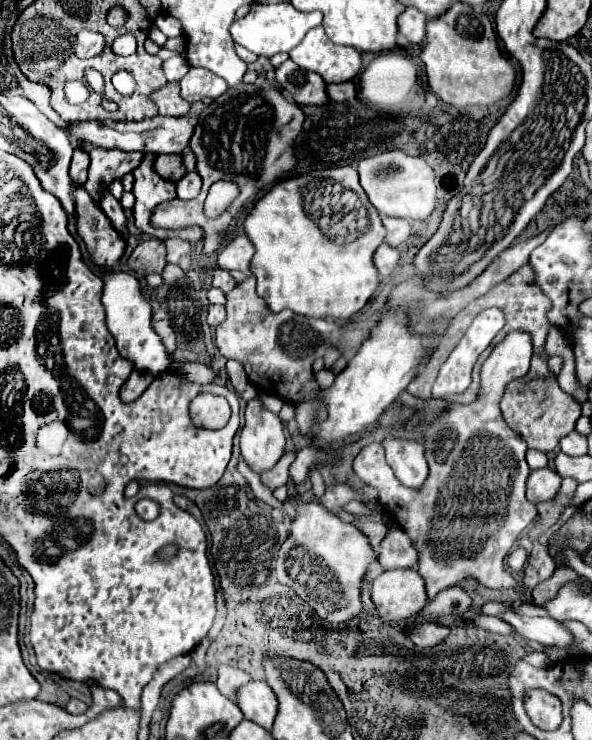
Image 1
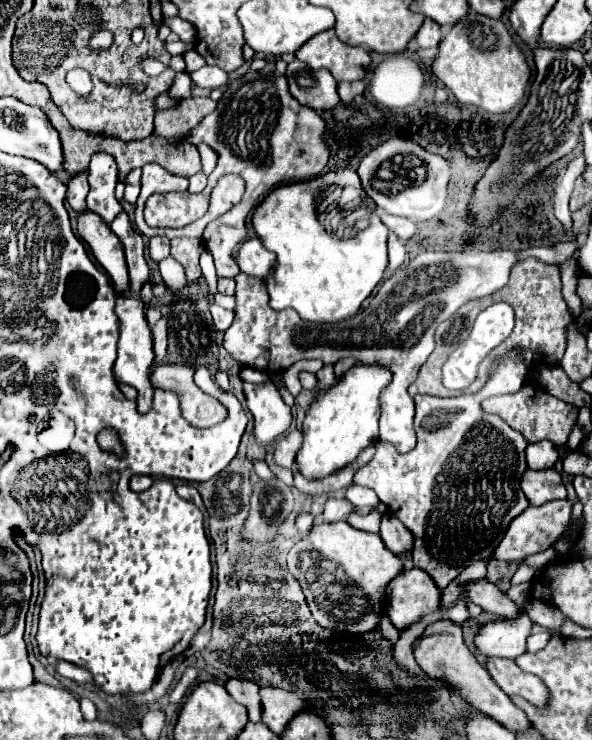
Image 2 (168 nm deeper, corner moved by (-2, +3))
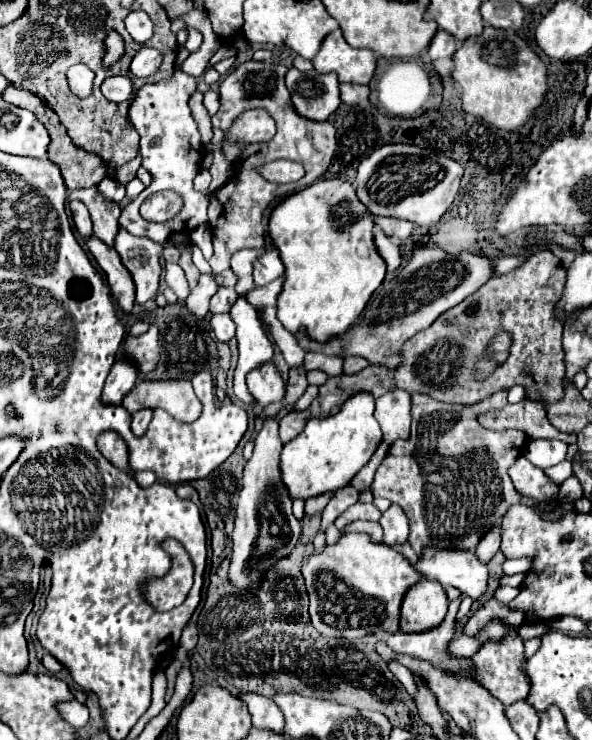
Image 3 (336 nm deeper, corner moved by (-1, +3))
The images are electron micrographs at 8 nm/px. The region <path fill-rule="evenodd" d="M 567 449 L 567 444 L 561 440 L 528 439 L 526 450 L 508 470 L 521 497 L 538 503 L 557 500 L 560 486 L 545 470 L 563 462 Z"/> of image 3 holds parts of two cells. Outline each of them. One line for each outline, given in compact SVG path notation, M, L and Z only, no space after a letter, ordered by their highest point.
M528 439L523 457L540 470L547 470L565 460L567 444L555 439Z
M523 455L517 458L508 471L521 497L531 498L538 503L557 500L560 486Z

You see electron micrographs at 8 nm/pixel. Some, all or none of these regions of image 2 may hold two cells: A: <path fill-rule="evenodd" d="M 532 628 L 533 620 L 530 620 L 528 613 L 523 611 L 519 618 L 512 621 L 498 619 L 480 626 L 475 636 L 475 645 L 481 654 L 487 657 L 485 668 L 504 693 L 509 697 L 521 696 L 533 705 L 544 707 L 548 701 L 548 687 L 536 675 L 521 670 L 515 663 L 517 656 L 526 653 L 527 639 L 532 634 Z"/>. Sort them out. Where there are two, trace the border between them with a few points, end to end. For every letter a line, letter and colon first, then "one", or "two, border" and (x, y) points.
A: two, border (487, 657), (501, 656), (514, 659)

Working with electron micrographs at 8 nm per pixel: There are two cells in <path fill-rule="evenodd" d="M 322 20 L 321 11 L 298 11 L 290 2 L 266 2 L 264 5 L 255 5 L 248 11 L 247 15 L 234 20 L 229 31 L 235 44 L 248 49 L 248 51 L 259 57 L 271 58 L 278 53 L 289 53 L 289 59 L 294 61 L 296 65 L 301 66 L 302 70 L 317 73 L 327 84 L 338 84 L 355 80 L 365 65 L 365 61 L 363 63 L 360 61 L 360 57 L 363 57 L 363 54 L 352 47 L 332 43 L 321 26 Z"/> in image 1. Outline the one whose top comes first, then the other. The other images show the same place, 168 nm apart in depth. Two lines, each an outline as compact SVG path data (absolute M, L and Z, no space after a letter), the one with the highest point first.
M290 2L264 3L255 5L244 17L231 23L230 34L235 44L248 49L255 55L271 58L278 53L289 53L311 29L321 26L321 11L298 11Z
M322 26L311 29L304 39L289 52L291 61L301 66L301 69L306 72L317 73L327 84L355 80L365 65L365 61L362 63L360 57L363 57L363 54L356 49L332 43Z

